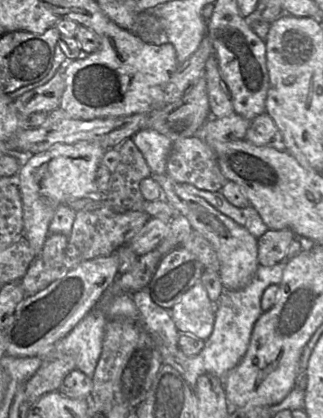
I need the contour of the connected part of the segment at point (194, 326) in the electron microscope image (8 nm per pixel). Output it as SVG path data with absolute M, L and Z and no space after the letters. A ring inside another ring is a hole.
M196 283L187 290L170 309L170 314L179 332L206 340L213 330L213 304L201 284Z

